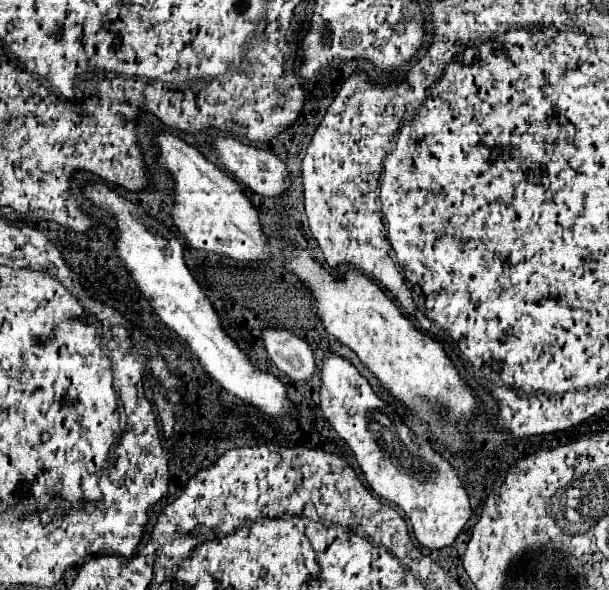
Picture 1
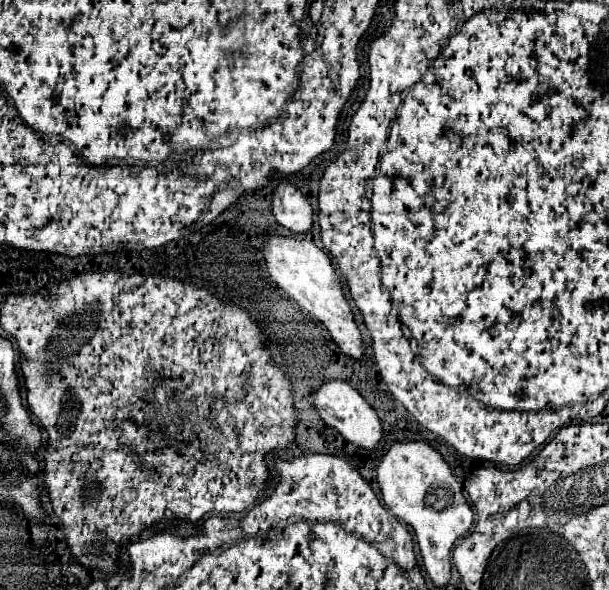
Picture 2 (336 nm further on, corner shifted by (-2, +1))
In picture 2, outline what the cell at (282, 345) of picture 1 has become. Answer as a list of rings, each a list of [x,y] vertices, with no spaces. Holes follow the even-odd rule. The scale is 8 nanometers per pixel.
[[[330,380],[326,382],[318,392],[316,392],[316,398],[314,398],[314,406],[316,410],[320,412],[322,420],[336,428],[344,440],[348,440],[350,444],[358,446],[358,448],[364,448],[364,450],[374,450],[376,444],[380,442],[382,438],[382,422],[378,418],[378,414],[374,412],[374,408],[360,396],[358,390],[354,390],[350,384],[346,384],[344,380]]]

